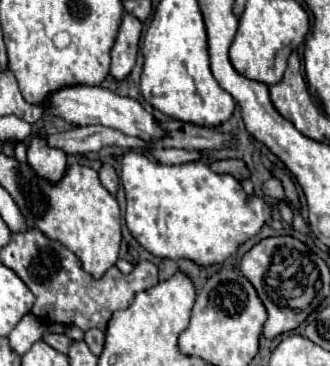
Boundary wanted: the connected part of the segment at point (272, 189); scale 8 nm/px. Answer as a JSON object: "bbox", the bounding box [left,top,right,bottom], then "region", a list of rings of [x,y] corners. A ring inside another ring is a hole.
{"bbox":[262,177,284,201],"region":[[[276,177],[268,179],[268,181],[262,185],[262,191],[264,191],[264,195],[266,195],[268,199],[274,199],[274,201],[282,201],[282,199],[284,199],[282,183],[280,183],[280,179],[276,179]]]}

